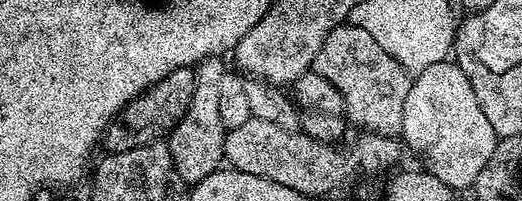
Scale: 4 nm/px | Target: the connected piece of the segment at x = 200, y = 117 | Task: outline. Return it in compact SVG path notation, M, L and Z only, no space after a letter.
M216 57L204 59L194 68L195 88L193 89L193 101L189 101L189 109L185 117L181 117L179 124L172 129L165 142L169 153L173 157L173 165L177 173L188 183L194 185L205 181L214 171L224 166L223 146L227 131L221 121L219 111L219 86L221 77L225 73L224 60Z

